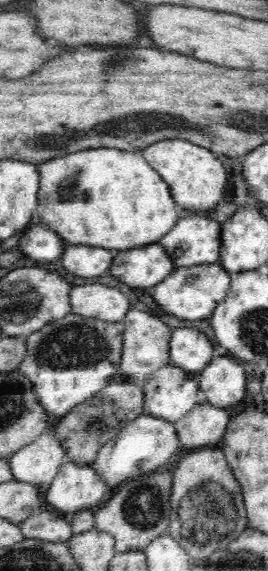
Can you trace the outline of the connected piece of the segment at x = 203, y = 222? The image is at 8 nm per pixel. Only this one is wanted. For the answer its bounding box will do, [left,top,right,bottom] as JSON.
[159,217,222,268]

